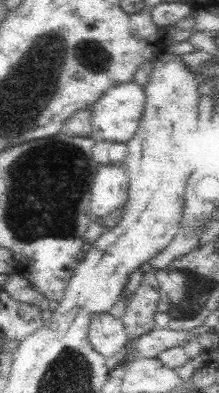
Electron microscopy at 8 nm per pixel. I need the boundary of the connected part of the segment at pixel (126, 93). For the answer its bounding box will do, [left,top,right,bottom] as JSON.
[90,82,144,144]

